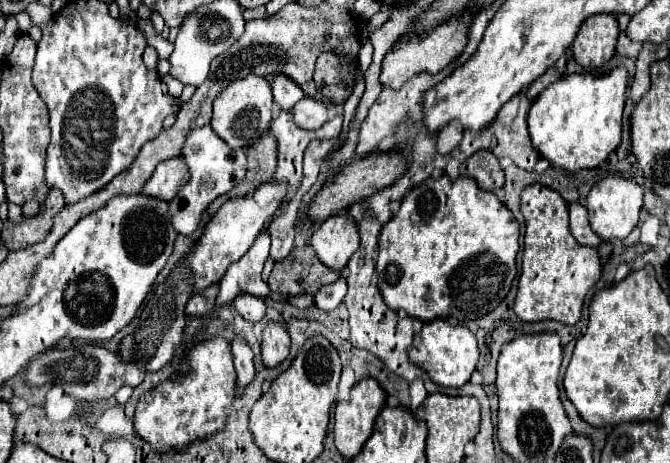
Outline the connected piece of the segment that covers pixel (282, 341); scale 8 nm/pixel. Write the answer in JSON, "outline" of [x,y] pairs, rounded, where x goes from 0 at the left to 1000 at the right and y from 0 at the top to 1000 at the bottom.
{"outline":[[[403,693],[391,715],[391,771],[397,793],[418,788],[433,754],[433,724],[427,702],[418,693]]]}

